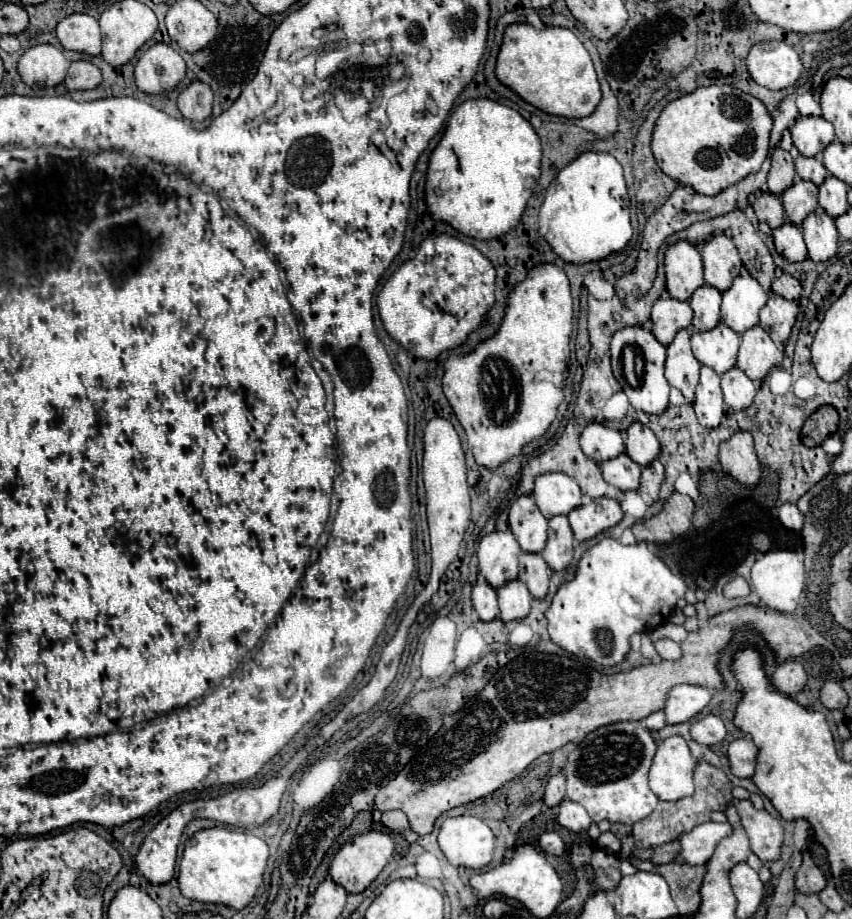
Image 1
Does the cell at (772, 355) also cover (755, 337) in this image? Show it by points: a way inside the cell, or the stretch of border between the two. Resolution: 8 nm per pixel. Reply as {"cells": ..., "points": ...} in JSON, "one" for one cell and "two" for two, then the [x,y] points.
{"cells":"one","points":[[764,348]]}

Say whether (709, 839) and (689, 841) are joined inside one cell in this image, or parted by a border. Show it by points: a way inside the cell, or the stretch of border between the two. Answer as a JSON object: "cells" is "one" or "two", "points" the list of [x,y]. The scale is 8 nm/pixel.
{"cells":"one","points":[[700,835]]}

